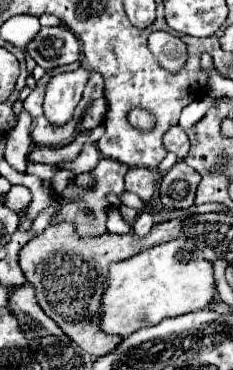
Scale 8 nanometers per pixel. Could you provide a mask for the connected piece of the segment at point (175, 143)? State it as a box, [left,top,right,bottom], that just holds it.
[164,125,188,159]

